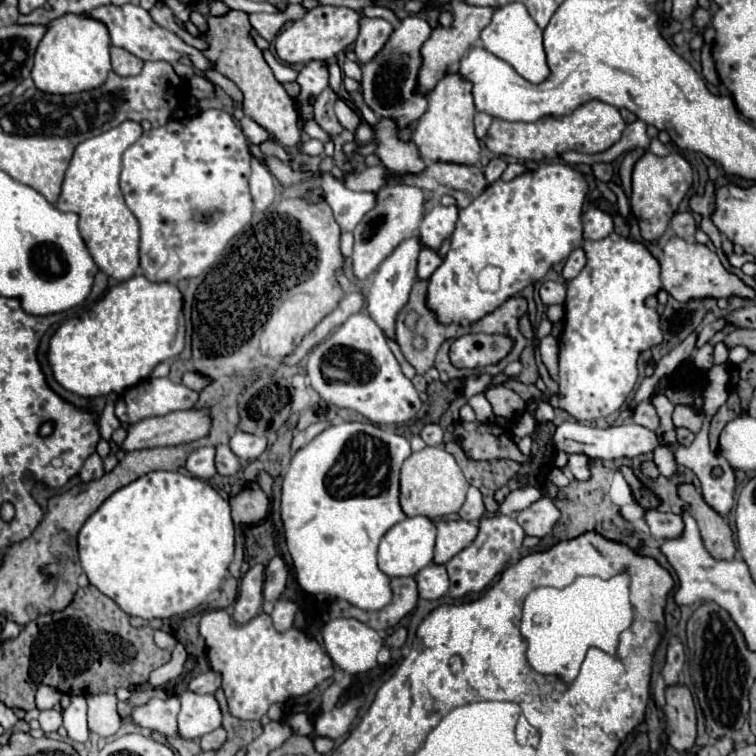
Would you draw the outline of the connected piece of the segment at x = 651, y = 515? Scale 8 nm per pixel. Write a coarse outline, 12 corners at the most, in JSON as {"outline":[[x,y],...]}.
{"outline":[[657,509],[645,513],[645,523],[657,539],[673,539],[683,531],[679,515]]}

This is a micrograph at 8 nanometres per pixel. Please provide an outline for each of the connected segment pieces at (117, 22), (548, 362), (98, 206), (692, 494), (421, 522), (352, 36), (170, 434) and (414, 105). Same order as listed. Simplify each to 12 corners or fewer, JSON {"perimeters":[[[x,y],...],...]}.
{"perimeters":[[[101,5],[111,45],[143,61],[211,69],[209,59],[139,5]],[[543,337],[539,341],[541,361],[549,377],[557,381],[557,339]],[[137,121],[73,151],[57,209],[79,215],[97,267],[139,269],[139,223],[119,189]],[[679,485],[705,549],[715,559],[733,559],[729,525],[693,485]],[[435,521],[393,525],[379,543],[379,569],[413,577],[433,563]],[[317,5],[275,39],[287,63],[325,61],[355,43],[359,13]],[[205,409],[129,425],[121,451],[179,445],[209,433]],[[409,15],[363,69],[363,99],[401,133],[427,109],[415,95],[431,27]]]}

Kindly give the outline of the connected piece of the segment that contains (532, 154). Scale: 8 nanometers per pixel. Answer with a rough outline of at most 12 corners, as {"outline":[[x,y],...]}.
{"outline":[[589,101],[537,123],[493,119],[485,145],[521,161],[601,153],[625,129]]}

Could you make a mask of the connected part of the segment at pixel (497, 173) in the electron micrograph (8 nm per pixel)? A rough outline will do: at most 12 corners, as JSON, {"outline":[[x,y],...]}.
{"outline":[[499,157],[491,159],[485,167],[489,183],[501,177],[507,163]]}

